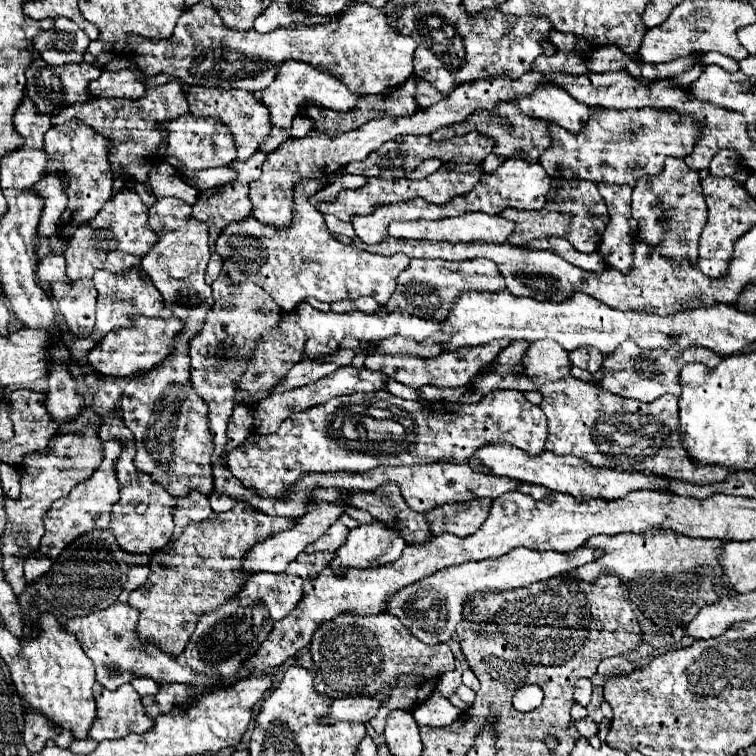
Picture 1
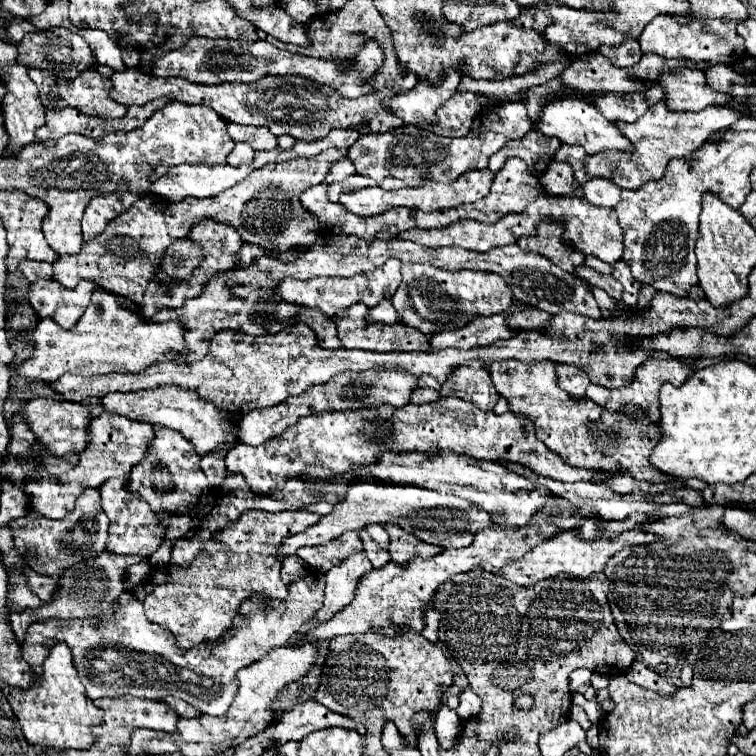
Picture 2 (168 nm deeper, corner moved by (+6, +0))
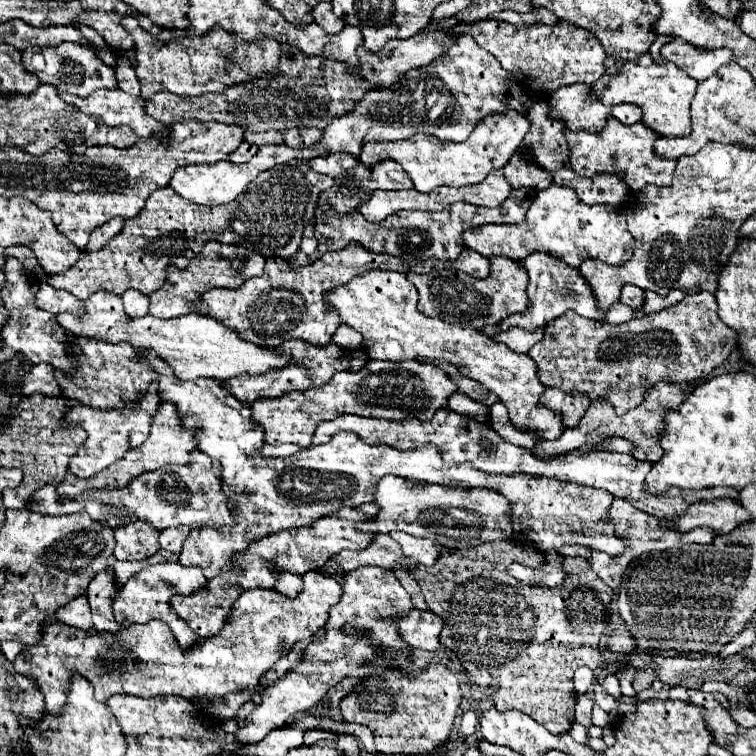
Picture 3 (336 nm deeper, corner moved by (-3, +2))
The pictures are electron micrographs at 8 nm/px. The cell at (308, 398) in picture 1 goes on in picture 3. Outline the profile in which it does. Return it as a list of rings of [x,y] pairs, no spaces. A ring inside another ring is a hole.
[[[370,359],[368,365],[358,371],[340,371],[332,381],[304,389],[284,393],[280,397],[262,397],[252,403],[252,419],[264,427],[268,445],[294,443],[300,447],[310,447],[316,427],[322,421],[336,419],[340,415],[362,415],[362,417],[382,417],[390,421],[402,421],[416,417],[428,421],[436,409],[448,409],[448,399],[458,391],[450,381],[448,373],[432,363],[422,361],[378,361]]]

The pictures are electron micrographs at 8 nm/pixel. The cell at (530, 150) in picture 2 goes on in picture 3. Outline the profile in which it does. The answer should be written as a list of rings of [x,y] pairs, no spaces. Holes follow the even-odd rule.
[[[514,153],[512,161],[508,161],[508,165],[502,171],[508,183],[512,185],[512,189],[520,189],[520,187],[546,189],[548,185],[552,185],[552,177],[548,175],[548,171],[528,161],[522,153]]]

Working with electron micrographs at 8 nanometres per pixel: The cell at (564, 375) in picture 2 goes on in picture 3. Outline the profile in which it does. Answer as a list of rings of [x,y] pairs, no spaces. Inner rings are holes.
[[[548,387],[540,395],[540,405],[544,405],[546,409],[554,409],[554,413],[560,413],[560,419],[566,423],[566,427],[576,427],[584,417],[590,401],[586,395],[570,395],[560,389]]]

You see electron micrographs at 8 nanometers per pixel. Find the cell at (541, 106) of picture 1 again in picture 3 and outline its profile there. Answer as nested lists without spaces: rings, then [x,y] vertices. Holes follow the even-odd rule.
[[[610,117],[606,127],[600,133],[588,133],[588,131],[572,133],[572,131],[564,129],[564,135],[566,135],[568,147],[570,147],[572,169],[578,175],[594,177],[598,173],[616,173],[634,193],[644,189],[644,185],[656,185],[656,187],[672,185],[676,161],[662,159],[654,153],[654,141],[660,135],[642,123],[622,125],[620,121]]]

